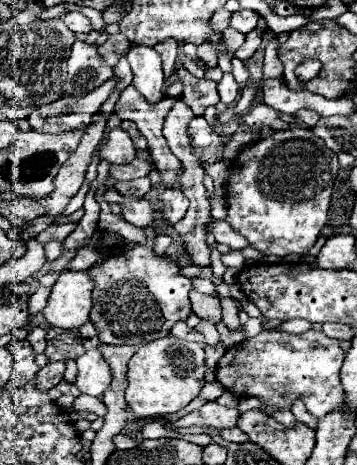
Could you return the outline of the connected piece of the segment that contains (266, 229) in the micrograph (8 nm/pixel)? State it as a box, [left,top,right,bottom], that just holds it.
[226,123,338,255]

